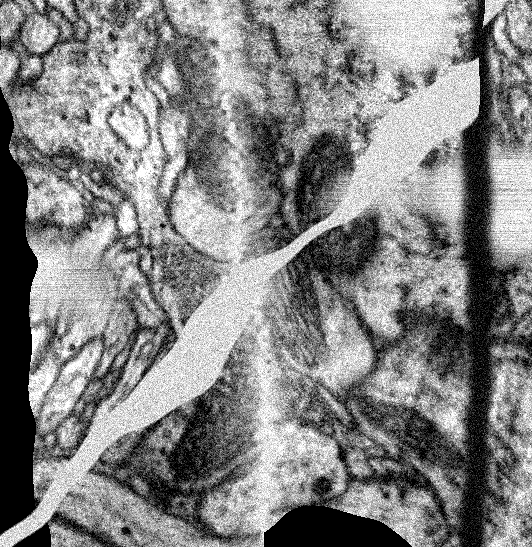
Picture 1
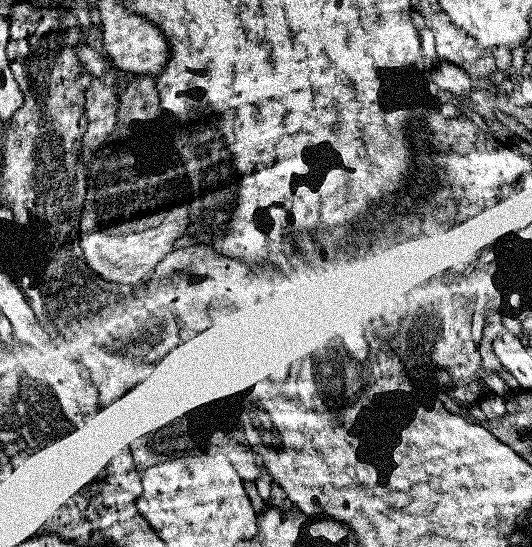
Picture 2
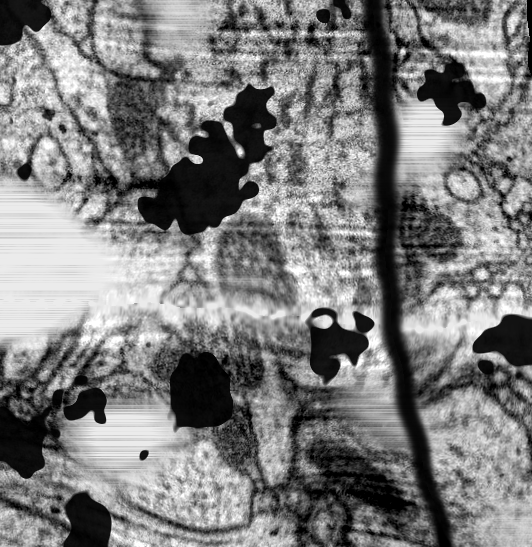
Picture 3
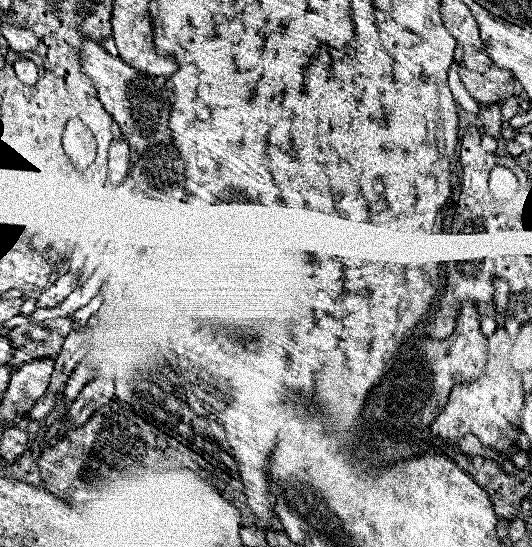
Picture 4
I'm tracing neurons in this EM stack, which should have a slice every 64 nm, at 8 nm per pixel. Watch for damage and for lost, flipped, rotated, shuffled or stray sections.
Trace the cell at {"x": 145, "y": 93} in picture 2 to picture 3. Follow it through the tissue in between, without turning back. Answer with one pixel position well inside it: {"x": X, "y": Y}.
{"x": 116, "y": 111}

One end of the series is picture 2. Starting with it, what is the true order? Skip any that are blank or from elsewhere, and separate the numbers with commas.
2, 1, 4, 3

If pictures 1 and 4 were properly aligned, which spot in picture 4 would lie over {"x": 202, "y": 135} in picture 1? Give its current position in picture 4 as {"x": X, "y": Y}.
{"x": 140, "y": 144}

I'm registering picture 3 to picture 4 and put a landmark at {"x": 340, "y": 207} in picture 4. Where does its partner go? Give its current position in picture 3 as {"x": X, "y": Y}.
{"x": 337, "y": 178}

